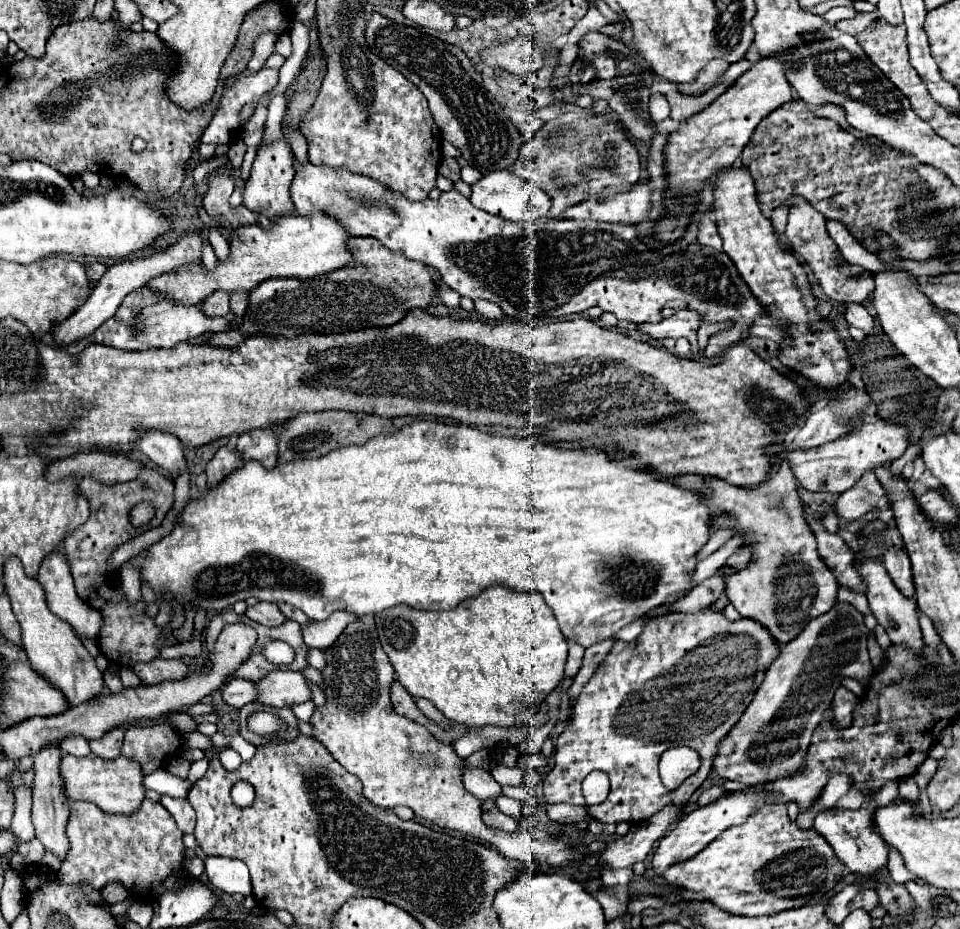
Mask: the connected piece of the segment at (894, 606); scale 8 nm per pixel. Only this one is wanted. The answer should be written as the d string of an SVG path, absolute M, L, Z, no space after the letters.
M858 555L858 569L862 579L868 585L868 603L872 609L872 615L878 619L878 623L886 629L886 633L890 635L892 643L896 647L906 647L906 649L914 649L914 651L922 651L924 649L924 639L922 639L922 631L920 631L920 623L918 623L918 607L914 599L904 597L892 583L892 579L888 577L884 565L880 561L872 561L868 557Z

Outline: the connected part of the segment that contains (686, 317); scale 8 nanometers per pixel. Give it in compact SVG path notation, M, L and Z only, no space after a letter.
M684 309L684 311L678 311L672 317L666 317L662 321L658 321L658 323L636 325L636 331L644 333L644 335L656 339L656 341L662 341L666 337L672 337L672 339L686 337L690 343L694 343L698 327L700 327L698 313Z

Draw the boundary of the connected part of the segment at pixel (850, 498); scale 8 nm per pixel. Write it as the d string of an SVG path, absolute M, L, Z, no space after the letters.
M868 471L862 481L858 481L852 489L844 491L836 503L836 511L844 521L854 521L856 517L872 511L876 503L886 495L878 477Z

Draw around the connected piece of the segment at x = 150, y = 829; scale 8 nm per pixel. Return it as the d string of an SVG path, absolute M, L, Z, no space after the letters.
M64 791L64 797L66 797L66 803L68 803L68 807L70 807L70 819L68 819L68 825L66 825L66 835L68 835L68 839L70 839L70 853L66 855L66 861L64 861L64 865L60 867L60 873L62 873L62 881L64 883L80 883L80 881L90 881L92 883L92 887L94 889L104 889L108 883L112 883L112 881L118 881L118 883L122 883L126 889L128 889L128 893L130 893L130 897L132 899L156 899L158 895L164 895L166 891L178 891L178 889L182 889L188 881L186 881L186 869L184 869L184 861L186 861L186 855L184 855L184 843L182 843L182 831L176 827L176 823L174 823L174 819L172 819L172 815L160 805L160 803L154 803L154 801L150 801L150 799L146 799L144 803L142 803L142 807L140 807L140 811L138 813L134 813L134 815L110 815L110 813L104 813L104 811L100 811L94 803L88 803L88 801L74 801L74 799L70 799L68 795L66 795L66 791Z

